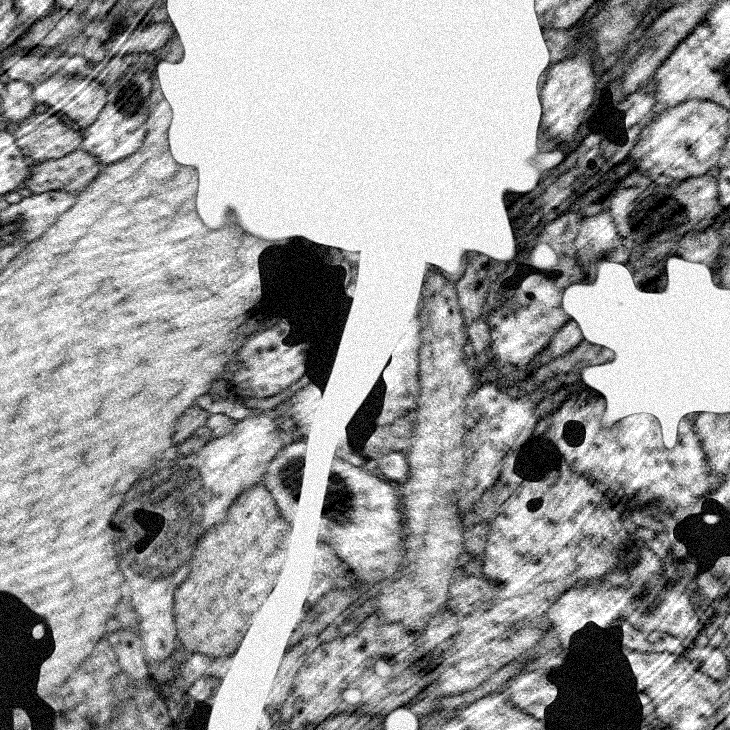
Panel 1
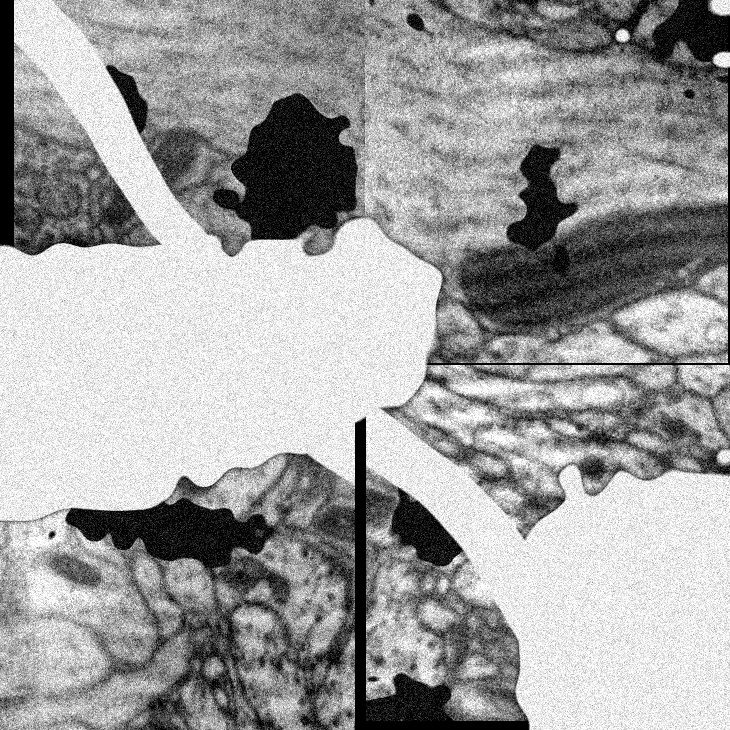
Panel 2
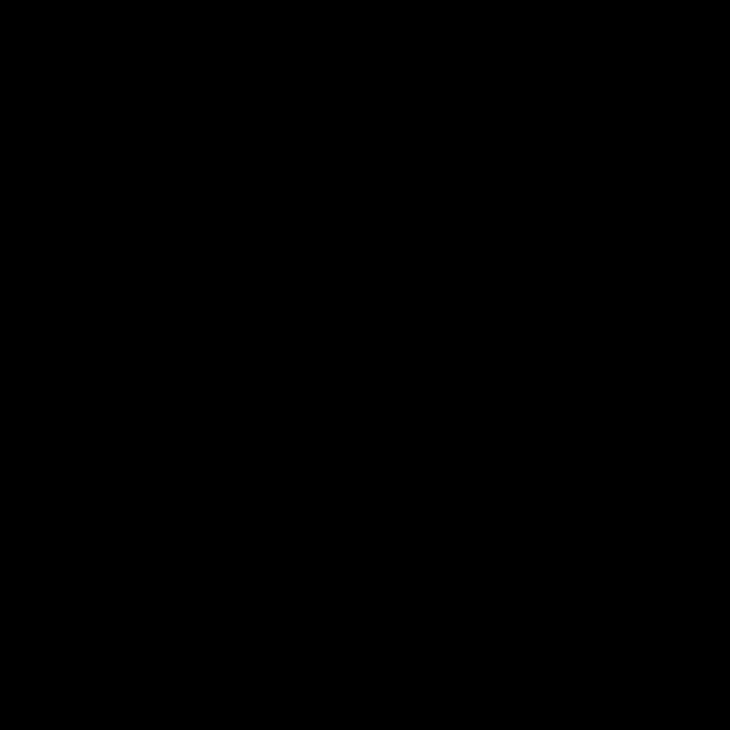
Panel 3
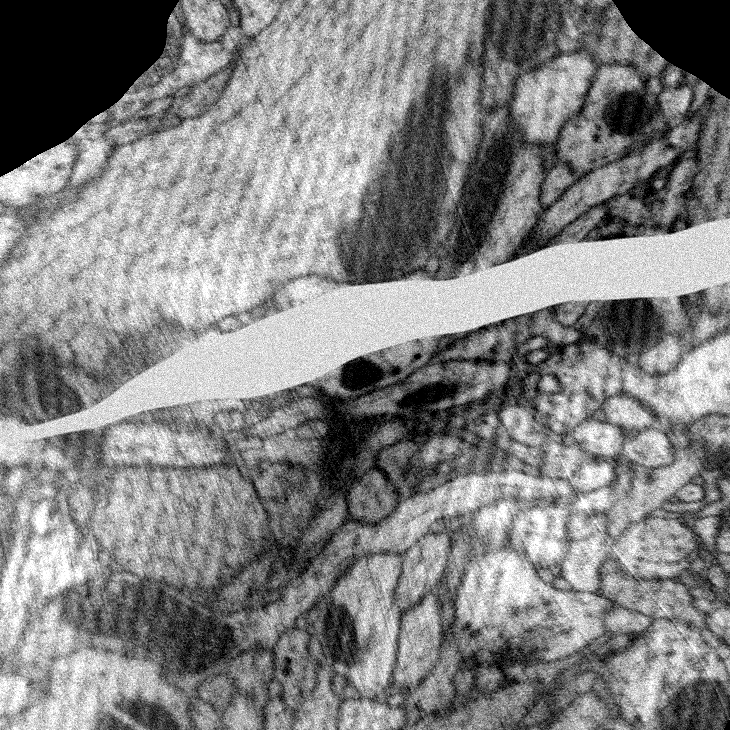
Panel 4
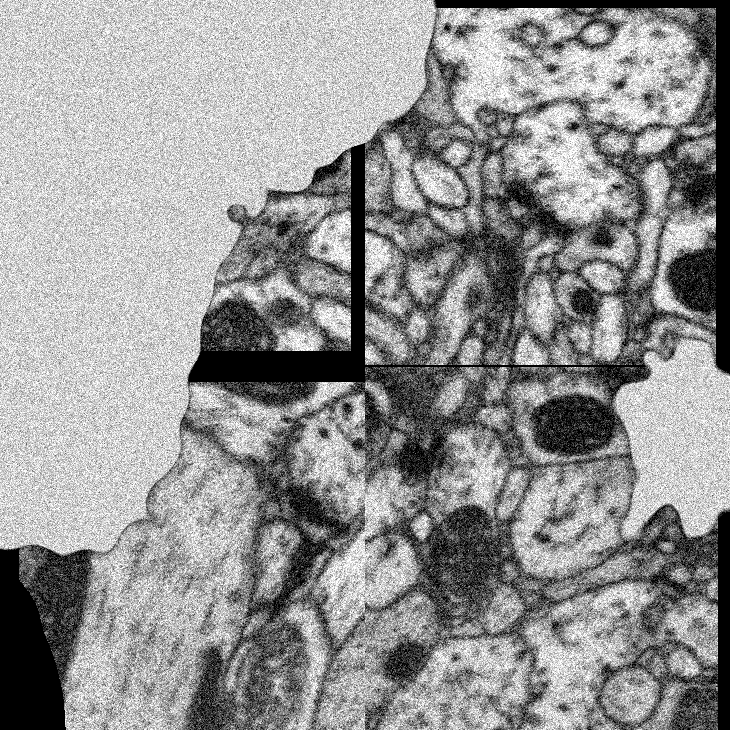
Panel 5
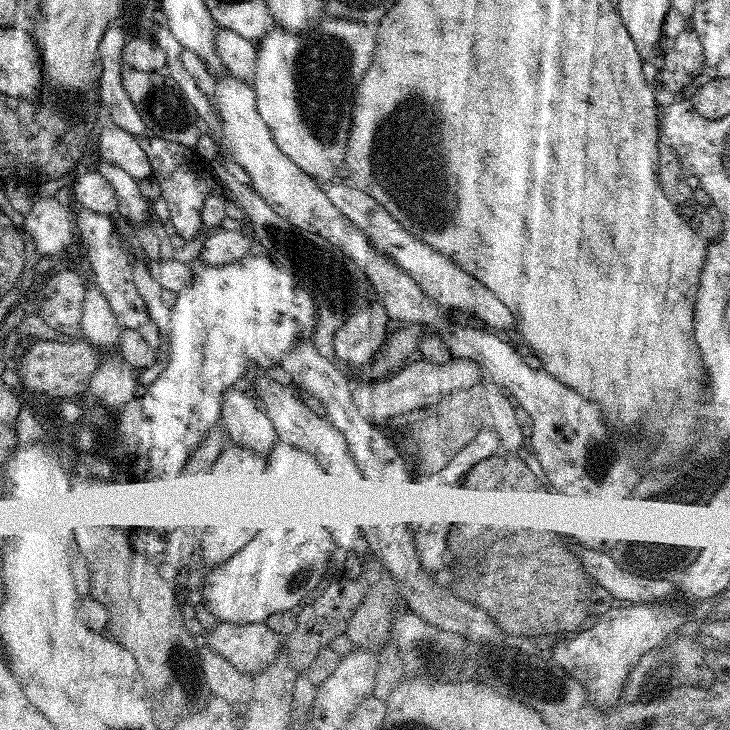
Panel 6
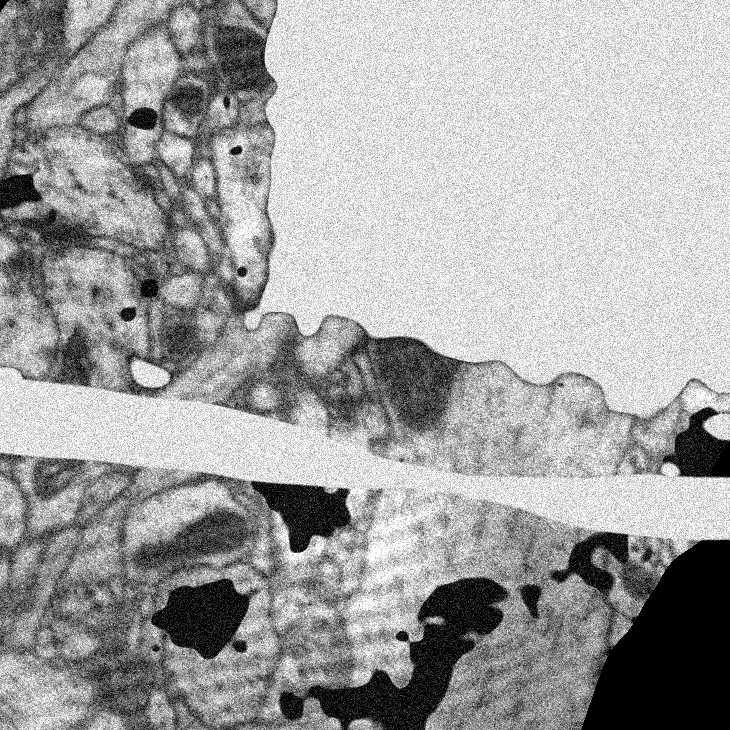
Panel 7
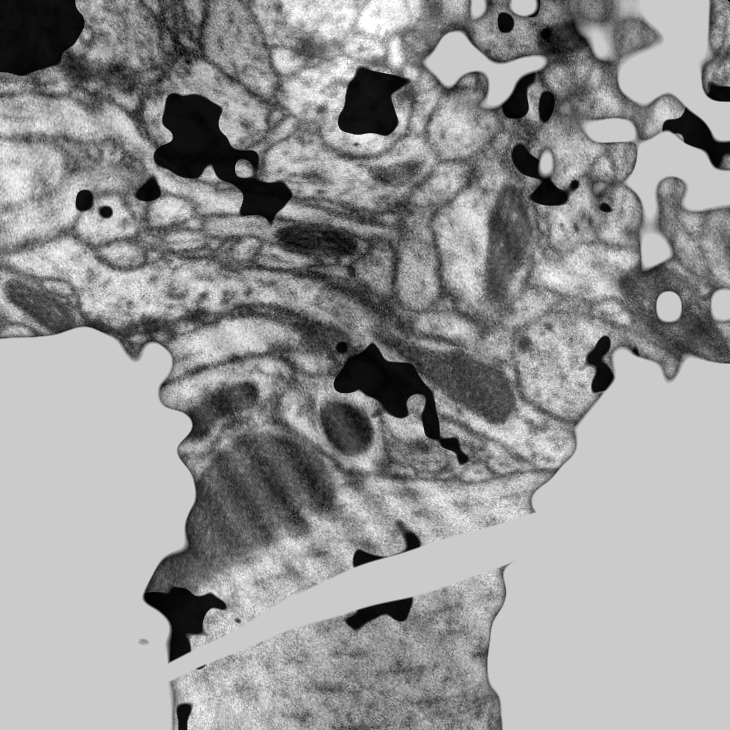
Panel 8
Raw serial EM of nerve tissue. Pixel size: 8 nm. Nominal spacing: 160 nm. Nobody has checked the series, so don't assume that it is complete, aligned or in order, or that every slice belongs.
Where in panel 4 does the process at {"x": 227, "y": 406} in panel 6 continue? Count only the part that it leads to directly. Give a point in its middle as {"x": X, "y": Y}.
{"x": 423, "y": 565}

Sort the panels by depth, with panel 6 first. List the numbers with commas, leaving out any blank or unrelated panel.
6, 4, 8, 2, 7, 1, 5

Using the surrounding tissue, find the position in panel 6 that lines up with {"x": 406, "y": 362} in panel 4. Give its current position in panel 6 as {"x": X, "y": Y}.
{"x": 376, "y": 253}

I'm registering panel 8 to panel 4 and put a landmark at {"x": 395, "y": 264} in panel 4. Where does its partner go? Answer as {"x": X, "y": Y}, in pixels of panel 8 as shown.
{"x": 272, "y": 445}

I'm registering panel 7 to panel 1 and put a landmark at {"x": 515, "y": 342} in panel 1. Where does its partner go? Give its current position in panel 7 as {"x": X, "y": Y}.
{"x": 245, "y": 230}

